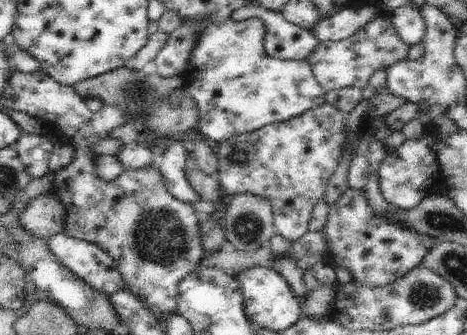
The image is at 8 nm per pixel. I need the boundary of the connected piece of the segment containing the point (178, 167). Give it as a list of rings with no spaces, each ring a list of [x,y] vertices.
[[[176,140],[175,144],[170,146],[158,159],[158,165],[164,175],[170,194],[185,203],[200,202],[201,196],[197,193],[197,190],[192,188],[187,179],[187,172],[184,170],[184,162],[186,161],[182,143]]]

